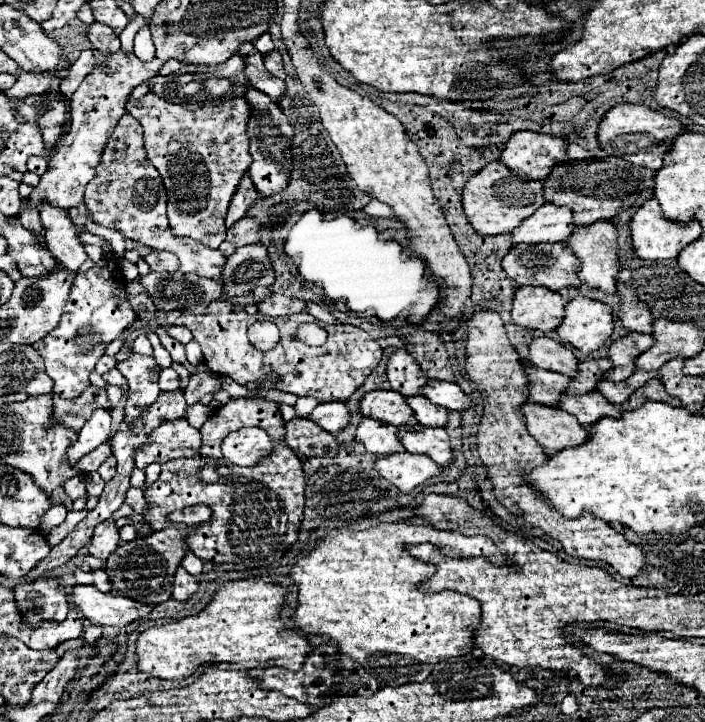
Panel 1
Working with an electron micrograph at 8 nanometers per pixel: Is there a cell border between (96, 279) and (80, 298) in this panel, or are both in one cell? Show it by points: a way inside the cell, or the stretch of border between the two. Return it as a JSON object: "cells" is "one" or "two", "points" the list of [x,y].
{"cells":"one","points":[[91,293]]}

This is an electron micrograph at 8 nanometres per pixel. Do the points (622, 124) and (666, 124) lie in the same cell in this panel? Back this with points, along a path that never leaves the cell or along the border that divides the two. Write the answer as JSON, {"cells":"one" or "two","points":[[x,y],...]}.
{"cells":"one","points":[[644,123]]}

